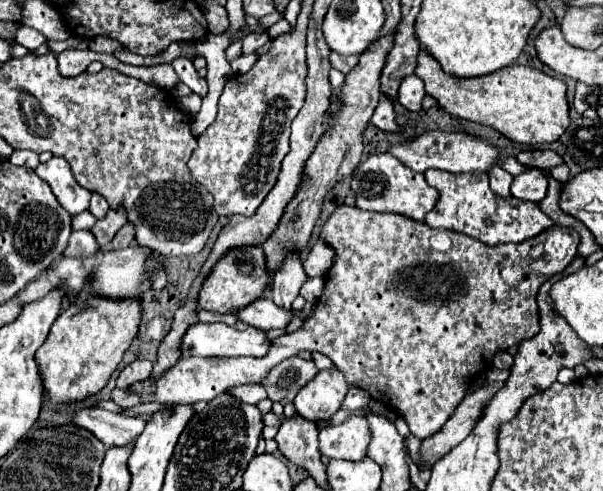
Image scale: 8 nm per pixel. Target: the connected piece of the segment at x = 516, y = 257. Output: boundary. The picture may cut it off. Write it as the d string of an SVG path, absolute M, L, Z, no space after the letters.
M349 205L339 207L329 217L321 229L321 239L329 241L329 245L337 251L335 265L325 277L325 291L315 305L313 315L303 323L303 327L271 341L269 353L265 357L187 357L179 359L177 365L167 369L157 379L151 377L151 361L137 359L121 369L117 387L127 387L127 391L141 397L143 403L155 401L189 405L197 401L211 401L217 397L217 393L237 385L261 383L275 365L291 355L297 355L301 349L319 351L335 363L351 387L365 389L375 401L391 407L407 421L415 437L425 439L443 427L443 423L465 397L473 377L485 373L491 367L491 359L497 351L505 351L507 347L513 347L539 331L537 291L547 279L567 267L569 261L565 261L565 257L573 245L573 235L569 229L559 225L553 225L551 229L523 243L489 247L477 239L467 237L465 233L431 229L423 221L409 219L399 213L363 211Z

